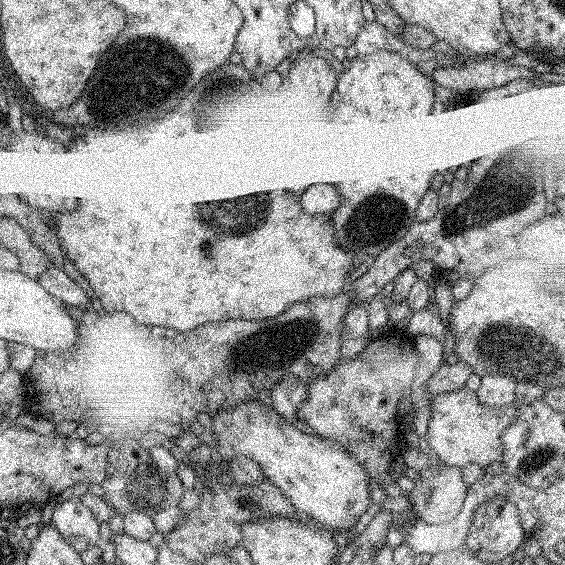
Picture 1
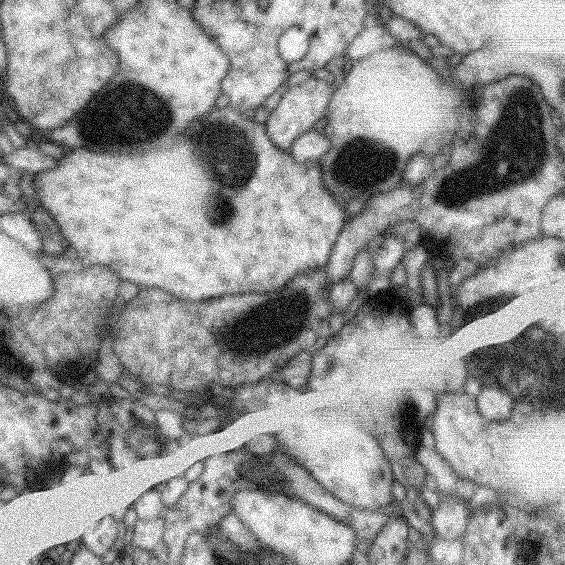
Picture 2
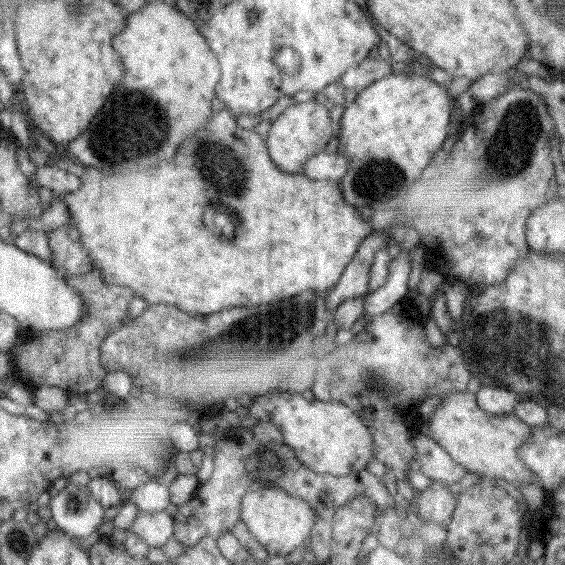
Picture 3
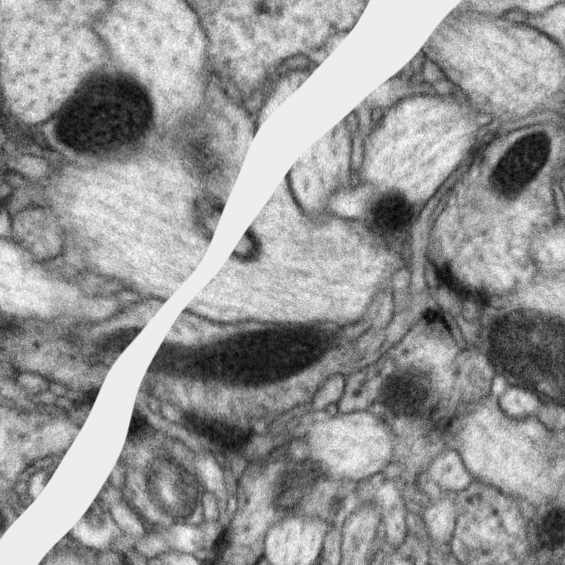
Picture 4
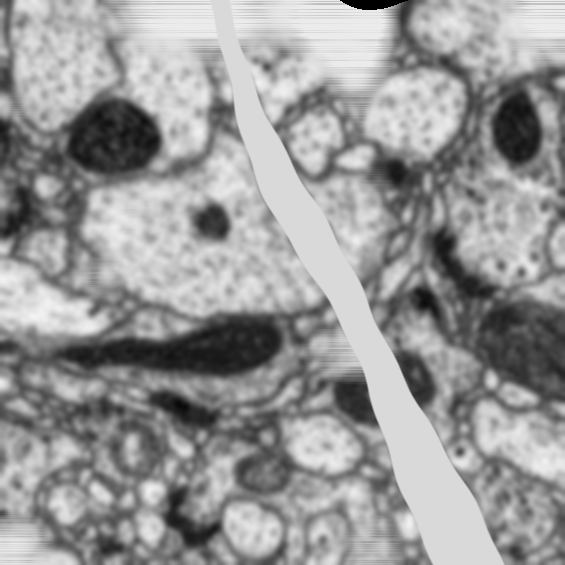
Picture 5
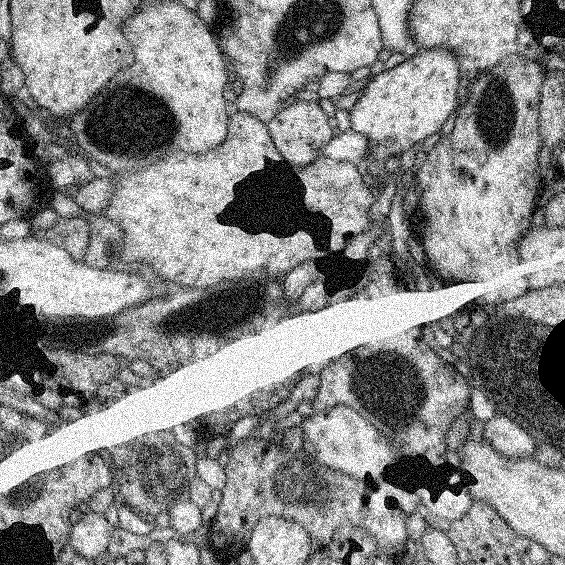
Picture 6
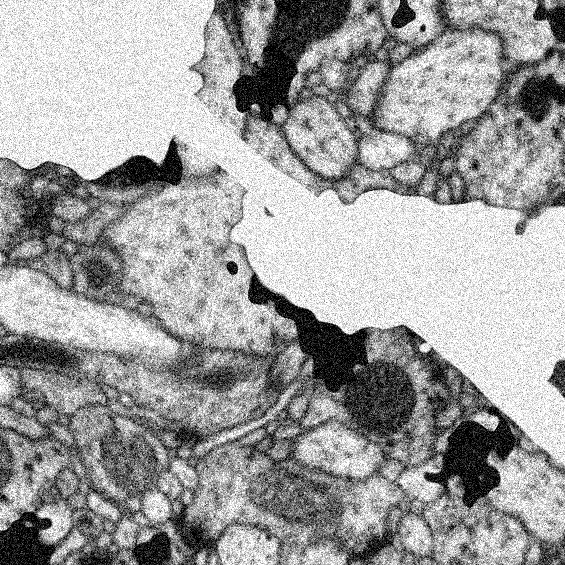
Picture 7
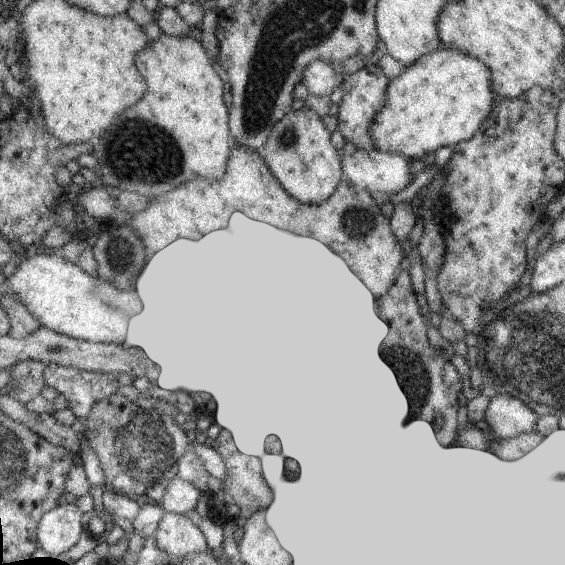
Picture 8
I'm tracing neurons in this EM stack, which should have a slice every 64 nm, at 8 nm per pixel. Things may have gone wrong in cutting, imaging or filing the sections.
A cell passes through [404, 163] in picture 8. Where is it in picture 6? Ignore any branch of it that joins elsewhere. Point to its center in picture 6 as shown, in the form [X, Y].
[349, 146]

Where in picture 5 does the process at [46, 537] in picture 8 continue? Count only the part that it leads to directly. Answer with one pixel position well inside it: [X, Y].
[68, 502]

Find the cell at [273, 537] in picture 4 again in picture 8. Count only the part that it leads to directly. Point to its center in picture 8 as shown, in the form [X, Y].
[270, 545]

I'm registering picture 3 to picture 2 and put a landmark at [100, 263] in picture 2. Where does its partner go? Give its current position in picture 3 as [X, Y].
[114, 283]

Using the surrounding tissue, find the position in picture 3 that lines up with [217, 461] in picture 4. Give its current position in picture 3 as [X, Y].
[192, 428]

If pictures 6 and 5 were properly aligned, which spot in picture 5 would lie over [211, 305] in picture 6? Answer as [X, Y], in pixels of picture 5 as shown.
[216, 341]

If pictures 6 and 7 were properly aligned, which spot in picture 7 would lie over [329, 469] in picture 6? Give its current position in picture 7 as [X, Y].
[307, 474]

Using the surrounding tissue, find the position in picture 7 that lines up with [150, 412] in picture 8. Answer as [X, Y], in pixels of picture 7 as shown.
[133, 427]

